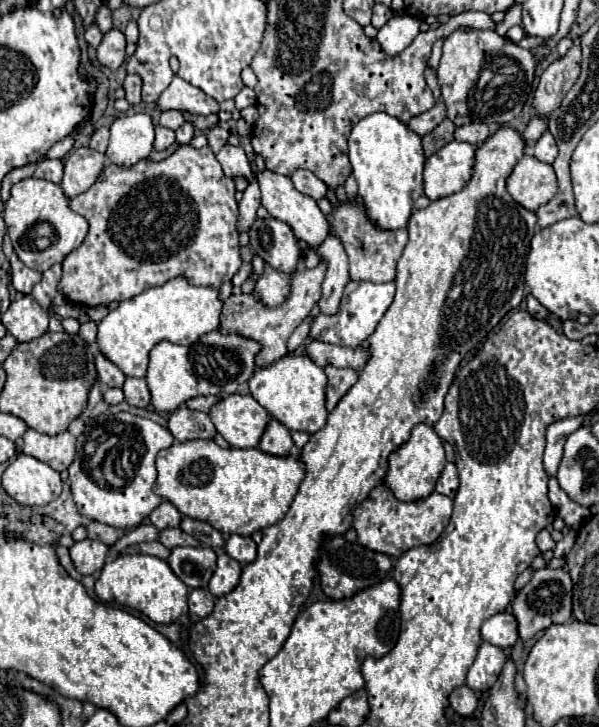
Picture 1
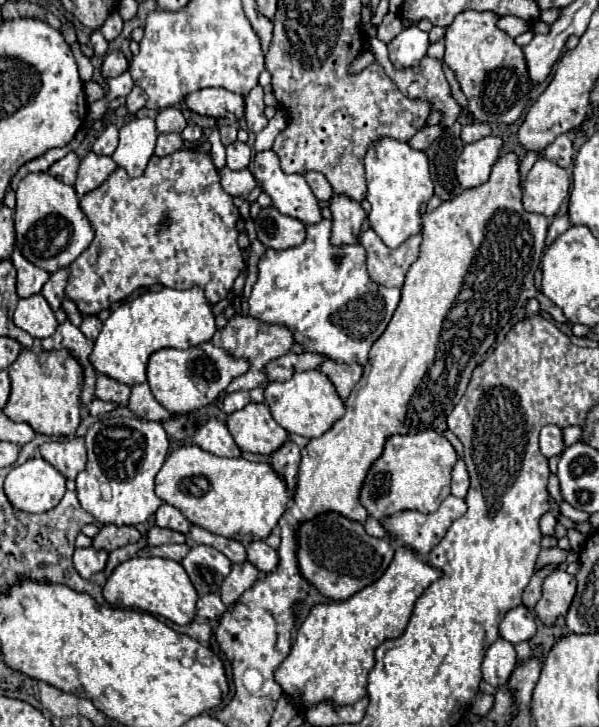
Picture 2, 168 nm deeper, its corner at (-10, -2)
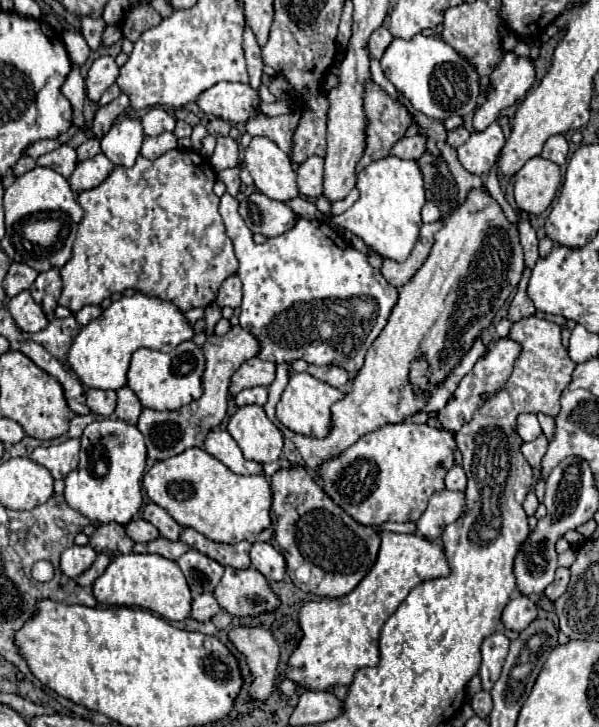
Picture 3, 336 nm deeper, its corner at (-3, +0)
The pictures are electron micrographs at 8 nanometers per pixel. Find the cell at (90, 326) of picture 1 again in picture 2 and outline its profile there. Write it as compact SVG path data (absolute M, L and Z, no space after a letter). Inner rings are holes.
M84 316L84 322L82 322L80 330L88 340L94 342L98 338L98 332L102 330L102 322L98 320L98 316Z

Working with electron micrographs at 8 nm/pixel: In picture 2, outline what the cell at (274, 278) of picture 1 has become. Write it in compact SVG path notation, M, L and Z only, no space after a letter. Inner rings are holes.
M330 220L308 226L302 246L282 252L266 250L260 256L258 282L252 288L248 312L262 322L290 324L294 340L308 352L364 366L370 346L386 330L400 302L400 288L386 288L372 282L364 266L346 270L346 254L366 254L366 250L360 244L342 248L332 246L330 226ZM336 256L344 256L340 264Z

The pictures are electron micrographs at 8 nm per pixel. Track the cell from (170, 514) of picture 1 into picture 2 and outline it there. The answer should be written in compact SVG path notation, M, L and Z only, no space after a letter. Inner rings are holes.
M162 504L158 510L156 510L156 524L160 528L170 528L170 530L176 530L176 532L182 532L182 534L188 534L190 530L190 522L182 516L182 512L170 504Z

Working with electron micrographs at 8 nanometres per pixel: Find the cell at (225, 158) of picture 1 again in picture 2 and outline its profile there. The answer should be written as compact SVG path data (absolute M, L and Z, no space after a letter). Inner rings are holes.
M236 140L234 144L226 146L226 166L230 170L244 170L244 168L248 168L250 156L252 156L252 152L250 152L248 144L242 144L242 142Z

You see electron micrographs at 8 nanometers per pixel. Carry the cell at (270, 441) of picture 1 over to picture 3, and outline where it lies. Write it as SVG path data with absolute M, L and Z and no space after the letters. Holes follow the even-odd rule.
M305 468L279 470L271 476L269 482L273 492L273 512L277 516L275 542L287 560L287 572L291 578L301 564L307 564L311 568L311 578L307 584L297 584L301 590L329 598L349 594L371 570L369 562L373 566L377 558L377 530L361 526L351 516L347 516L321 490L321 486Z

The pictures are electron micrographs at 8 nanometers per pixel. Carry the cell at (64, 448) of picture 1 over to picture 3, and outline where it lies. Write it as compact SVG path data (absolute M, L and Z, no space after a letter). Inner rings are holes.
M69 438L61 444L53 446L39 446L33 450L31 460L39 466L47 468L55 480L63 480L71 470L77 468L79 462L79 440Z

